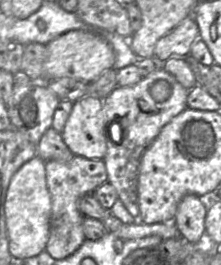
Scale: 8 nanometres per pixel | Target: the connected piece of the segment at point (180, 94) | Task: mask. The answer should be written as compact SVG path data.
M156 69L130 86L114 88L103 99L107 182L116 190L127 211L138 220L137 185L140 159L161 129L187 107L189 90L164 69Z

